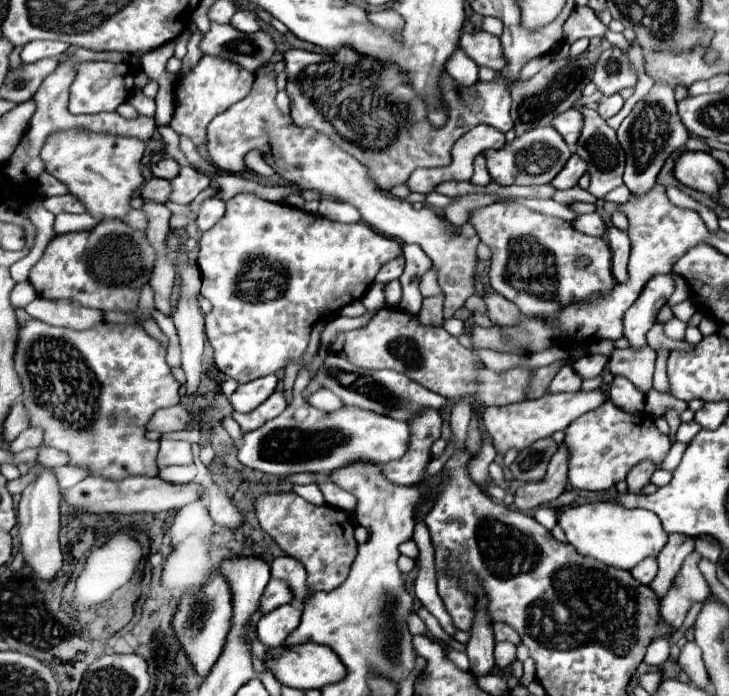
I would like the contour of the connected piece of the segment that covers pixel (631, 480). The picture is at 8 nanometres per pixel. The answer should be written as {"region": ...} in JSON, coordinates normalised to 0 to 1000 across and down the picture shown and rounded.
{"region":[[[879,662],[877,668],[871,668],[860,682],[863,708],[877,708],[879,700],[885,700],[890,694],[898,674],[901,674],[901,668],[896,662]]]}

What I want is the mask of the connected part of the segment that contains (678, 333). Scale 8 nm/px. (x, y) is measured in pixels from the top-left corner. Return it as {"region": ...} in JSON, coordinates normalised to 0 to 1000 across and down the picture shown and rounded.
{"region":[[[927,455],[919,458],[911,468],[911,477],[929,489],[936,489],[941,476],[942,466],[933,461]]]}

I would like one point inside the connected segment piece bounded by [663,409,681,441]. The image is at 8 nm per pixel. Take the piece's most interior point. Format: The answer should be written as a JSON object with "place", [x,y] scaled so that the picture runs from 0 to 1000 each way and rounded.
{"place":[920,596]}

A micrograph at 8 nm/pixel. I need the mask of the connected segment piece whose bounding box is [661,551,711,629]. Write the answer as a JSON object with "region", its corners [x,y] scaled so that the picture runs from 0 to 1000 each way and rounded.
{"region":[[[956,792],[940,803],[920,852],[907,864],[907,889],[923,904],[934,904],[945,872],[951,866],[964,866],[975,852],[967,829],[959,820],[959,803],[962,797]]]}

